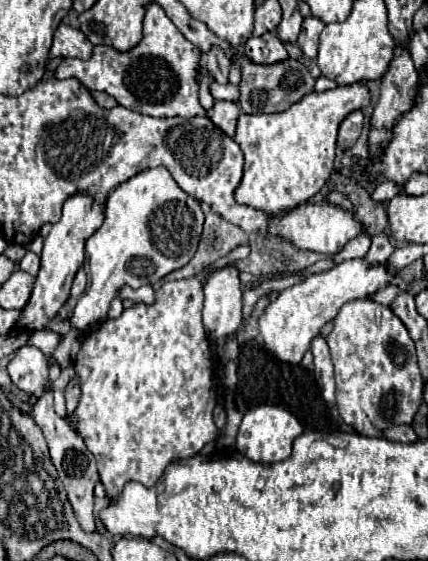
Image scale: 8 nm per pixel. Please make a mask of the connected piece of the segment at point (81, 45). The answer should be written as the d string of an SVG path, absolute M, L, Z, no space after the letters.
M60 24L54 32L54 42L52 42L52 48L50 48L50 54L48 54L48 60L52 58L58 58L58 56L72 56L72 58L90 58L92 54L92 44L90 40L86 40L86 36L68 26L68 24Z

